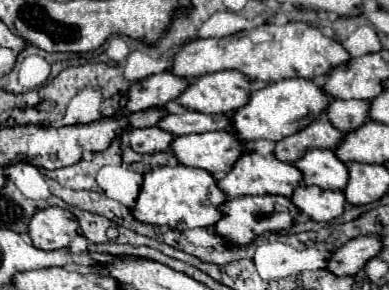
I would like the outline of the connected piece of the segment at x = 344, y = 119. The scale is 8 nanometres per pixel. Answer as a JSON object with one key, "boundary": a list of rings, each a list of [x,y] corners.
{"boundary":[[[332,100],[326,116],[340,132],[352,132],[370,120],[368,100]]]}

